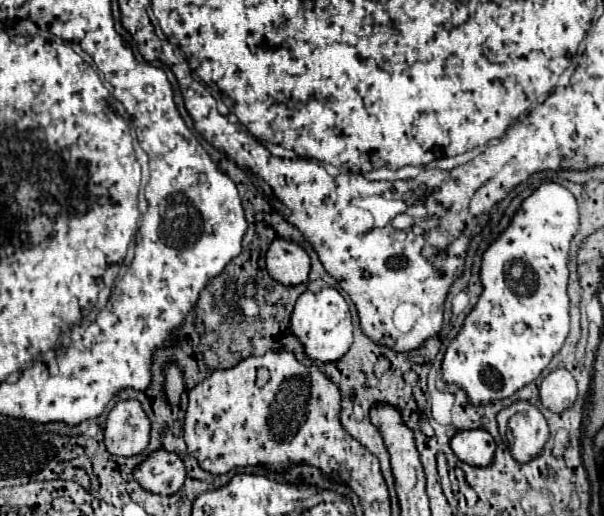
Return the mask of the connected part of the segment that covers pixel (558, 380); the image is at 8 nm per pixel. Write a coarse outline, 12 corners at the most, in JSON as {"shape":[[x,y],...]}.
{"shape":[[556,369],[540,385],[542,405],[554,413],[576,401],[576,381]]}

